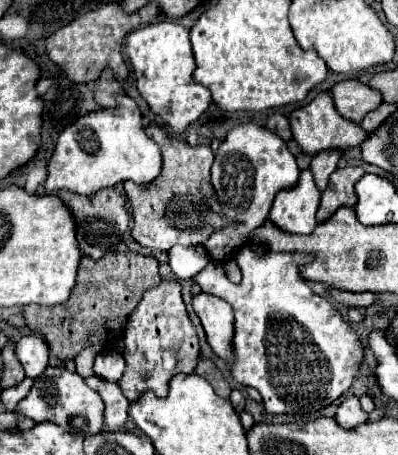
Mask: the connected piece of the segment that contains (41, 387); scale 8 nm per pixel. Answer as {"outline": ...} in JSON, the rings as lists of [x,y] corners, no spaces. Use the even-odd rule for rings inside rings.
{"outline":[[[48,366],[42,376],[34,378],[34,384],[30,388],[30,394],[18,402],[18,410],[36,420],[36,422],[54,422],[66,432],[74,432],[76,436],[90,438],[102,430],[102,400],[100,396],[88,388],[84,378],[78,374],[66,370],[66,368],[54,368]]]}

